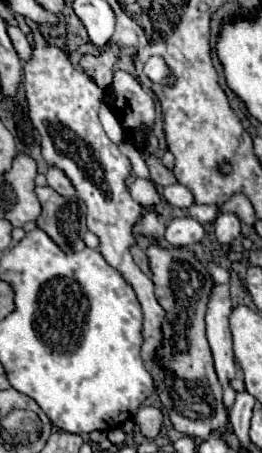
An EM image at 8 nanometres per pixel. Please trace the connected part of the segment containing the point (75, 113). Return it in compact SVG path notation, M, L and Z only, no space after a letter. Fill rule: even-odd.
M41 31L33 33L33 55L29 61L23 61L23 71L25 71L25 79L23 79L23 87L25 87L25 95L27 95L27 105L29 105L29 121L33 123L33 127L39 131L41 135L41 155L47 161L47 165L51 167L61 167L61 171L65 171L65 175L69 175L77 197L87 205L87 229L91 233L95 233L99 237L99 253L103 255L103 259L117 271L121 271L123 279L133 287L141 309L143 309L143 345L141 345L141 357L143 359L151 359L155 349L161 345L161 321L163 321L163 309L157 303L155 295L153 295L153 283L147 275L141 273L141 269L133 263L131 255L129 255L129 247L135 243L135 239L131 237L131 227L135 225L135 221L141 217L141 205L137 201L131 199L129 191L125 191L125 177L131 173L131 161L127 159L127 155L123 155L119 151L119 147L107 137L107 133L103 131L101 123L99 123L99 107L103 105L103 89L99 89L85 73L81 73L79 69L75 69L71 65L71 61L67 59L67 55L51 45Z

